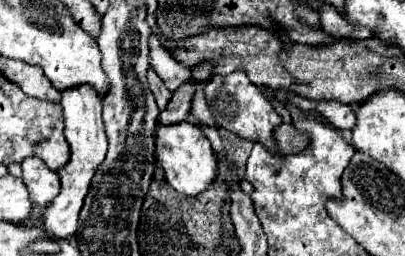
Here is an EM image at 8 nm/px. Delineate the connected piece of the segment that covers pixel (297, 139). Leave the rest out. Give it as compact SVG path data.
M281 124L275 130L275 138L277 138L279 150L283 154L299 154L299 152L303 152L303 148L309 146L307 134L297 130L293 124Z

